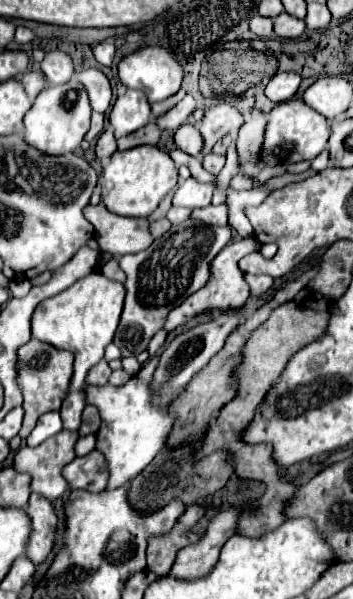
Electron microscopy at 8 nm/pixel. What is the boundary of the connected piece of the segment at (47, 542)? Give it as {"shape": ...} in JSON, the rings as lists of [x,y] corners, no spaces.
{"shape":[[[37,492],[31,494],[25,512],[31,520],[31,538],[25,548],[25,554],[33,560],[33,564],[41,564],[53,548],[57,516],[53,512],[51,502],[43,496],[37,496]]]}

